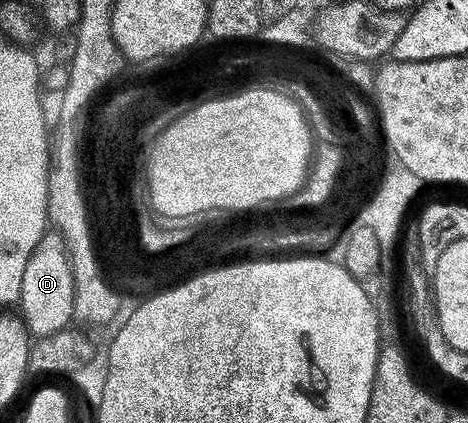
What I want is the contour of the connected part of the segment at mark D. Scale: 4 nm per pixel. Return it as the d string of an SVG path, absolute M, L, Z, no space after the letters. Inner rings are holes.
M48 231L32 251L28 267L24 267L24 279L17 299L17 304L22 305L20 316L25 321L31 338L53 335L61 329L71 328L75 320L73 299L73 269L70 266L69 252L61 234Z

